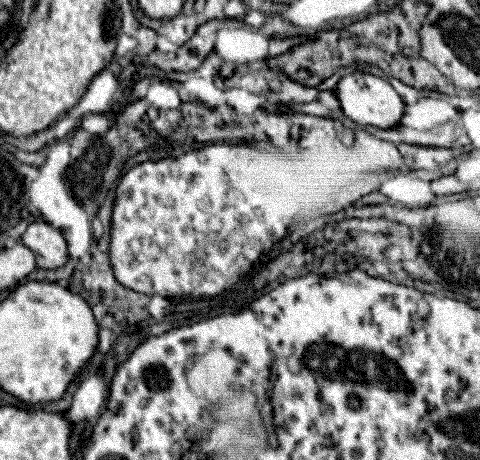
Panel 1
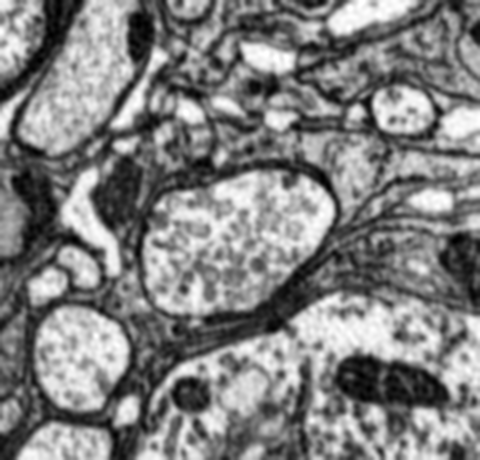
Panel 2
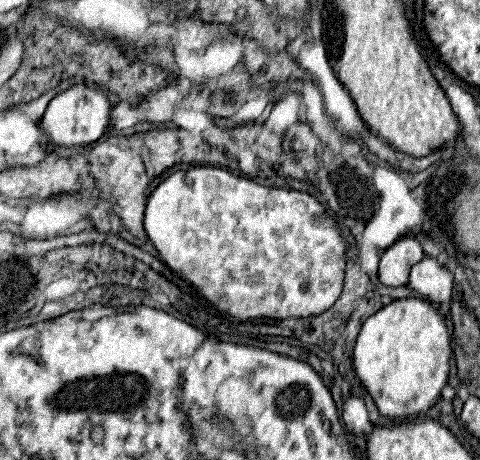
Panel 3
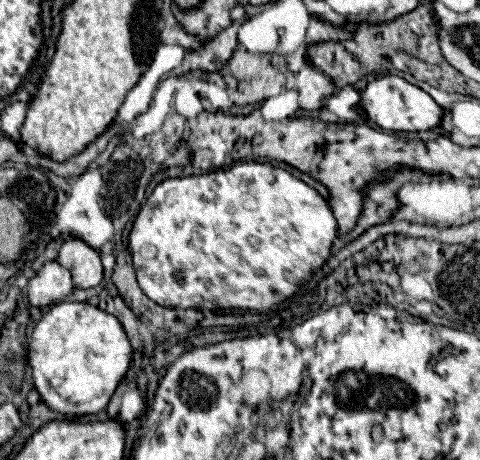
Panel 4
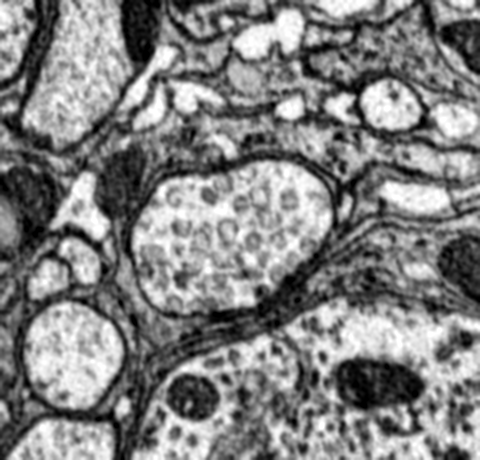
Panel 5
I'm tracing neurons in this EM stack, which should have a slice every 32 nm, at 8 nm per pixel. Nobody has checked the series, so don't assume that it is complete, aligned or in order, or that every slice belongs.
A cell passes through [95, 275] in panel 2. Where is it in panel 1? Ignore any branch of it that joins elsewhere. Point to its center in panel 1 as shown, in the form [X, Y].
[51, 247]

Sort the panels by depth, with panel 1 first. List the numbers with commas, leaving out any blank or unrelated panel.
1, 2, 3, 4, 5

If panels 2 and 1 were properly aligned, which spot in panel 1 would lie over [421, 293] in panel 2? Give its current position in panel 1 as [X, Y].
[392, 280]

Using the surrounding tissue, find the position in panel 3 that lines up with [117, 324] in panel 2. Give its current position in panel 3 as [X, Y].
[366, 322]

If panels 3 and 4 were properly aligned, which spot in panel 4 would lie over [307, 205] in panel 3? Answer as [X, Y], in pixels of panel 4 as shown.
[164, 195]

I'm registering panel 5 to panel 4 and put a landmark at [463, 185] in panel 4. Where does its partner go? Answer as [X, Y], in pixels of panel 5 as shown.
[440, 187]

